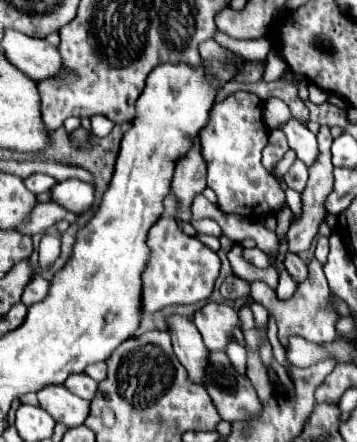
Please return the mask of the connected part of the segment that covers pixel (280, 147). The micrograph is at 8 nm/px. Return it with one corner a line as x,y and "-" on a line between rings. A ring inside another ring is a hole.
278,129
272,131
272,133
270,133
270,141
268,141
268,145
266,145
266,149
264,149
264,155
262,155
264,167
266,167
268,171
272,171
274,165
284,157
286,151
288,151
288,143
286,143
286,139
284,139
284,133
278,131

